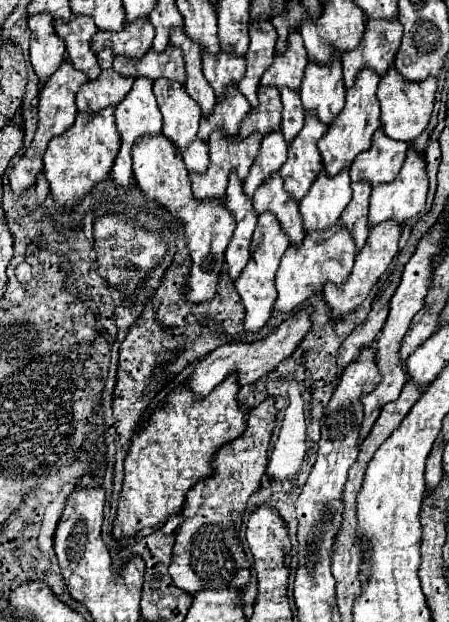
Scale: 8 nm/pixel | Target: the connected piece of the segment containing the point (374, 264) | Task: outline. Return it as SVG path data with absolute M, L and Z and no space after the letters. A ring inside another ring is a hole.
M388 220L388 224L378 224L376 228L370 228L370 236L368 236L364 248L356 254L356 262L354 262L354 268L352 268L348 280L340 288L336 288L336 284L324 286L324 296L326 296L328 306L332 308L334 318L354 312L366 300L372 286L378 282L378 278L384 274L384 270L390 266L392 258L396 256L398 240L400 240L400 224L392 224L392 220Z

